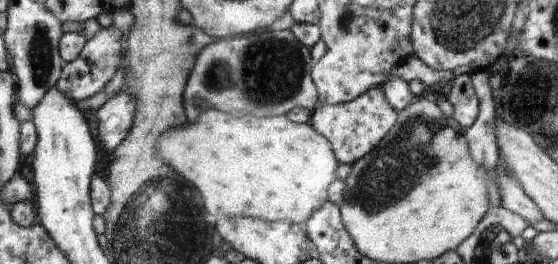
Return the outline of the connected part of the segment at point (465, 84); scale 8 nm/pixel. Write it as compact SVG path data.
M463 74L454 78L452 89L448 93L448 101L454 107L454 119L464 129L468 129L478 117L479 105L470 74Z

